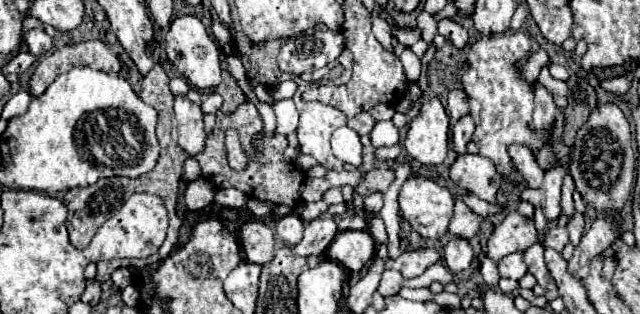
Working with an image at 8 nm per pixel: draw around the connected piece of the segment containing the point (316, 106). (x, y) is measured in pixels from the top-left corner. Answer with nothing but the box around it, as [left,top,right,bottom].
[293,92,347,170]

